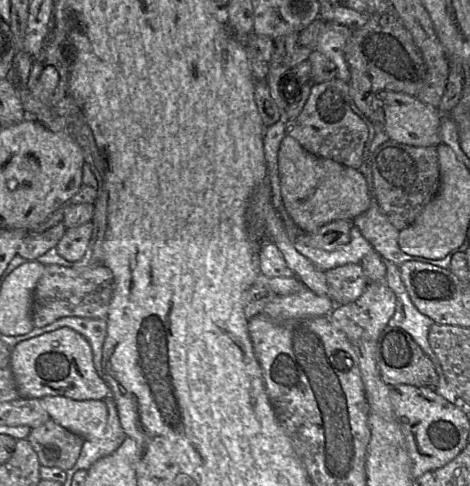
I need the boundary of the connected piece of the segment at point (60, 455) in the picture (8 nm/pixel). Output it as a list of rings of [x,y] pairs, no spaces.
[[[53,420],[31,428],[27,441],[43,467],[70,470],[81,452],[84,439],[61,427]]]

